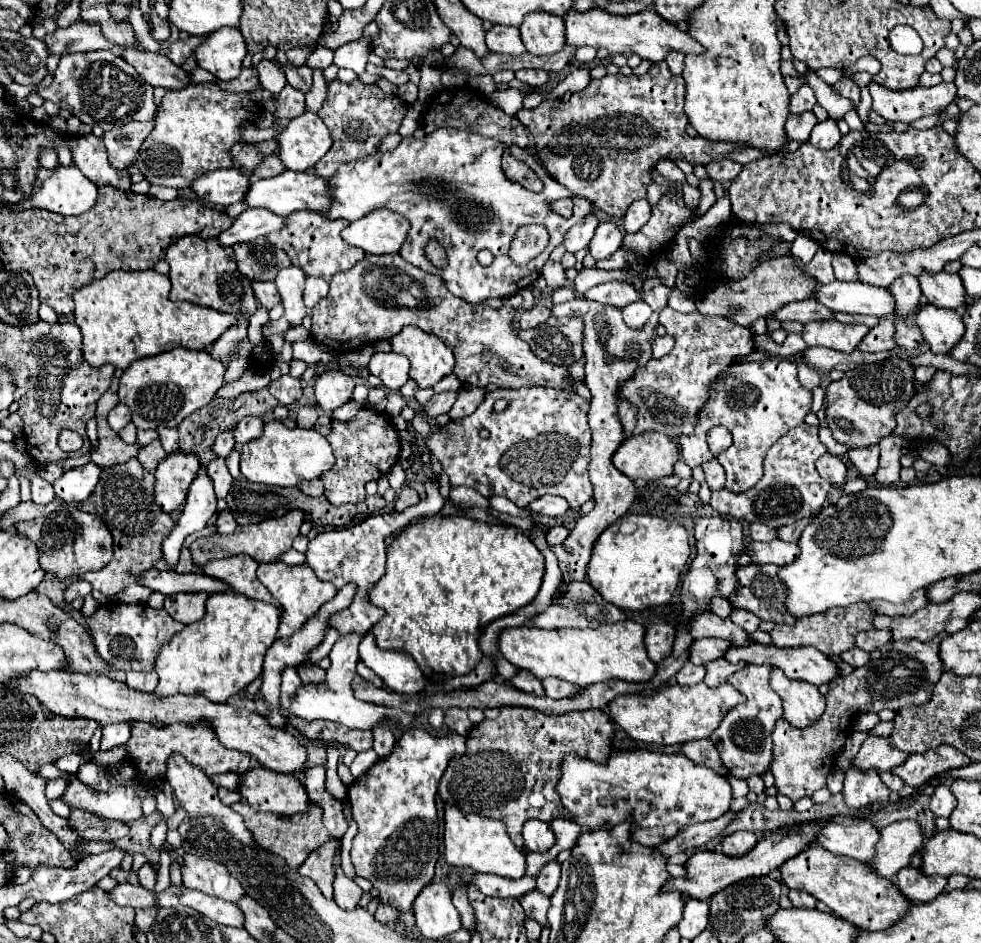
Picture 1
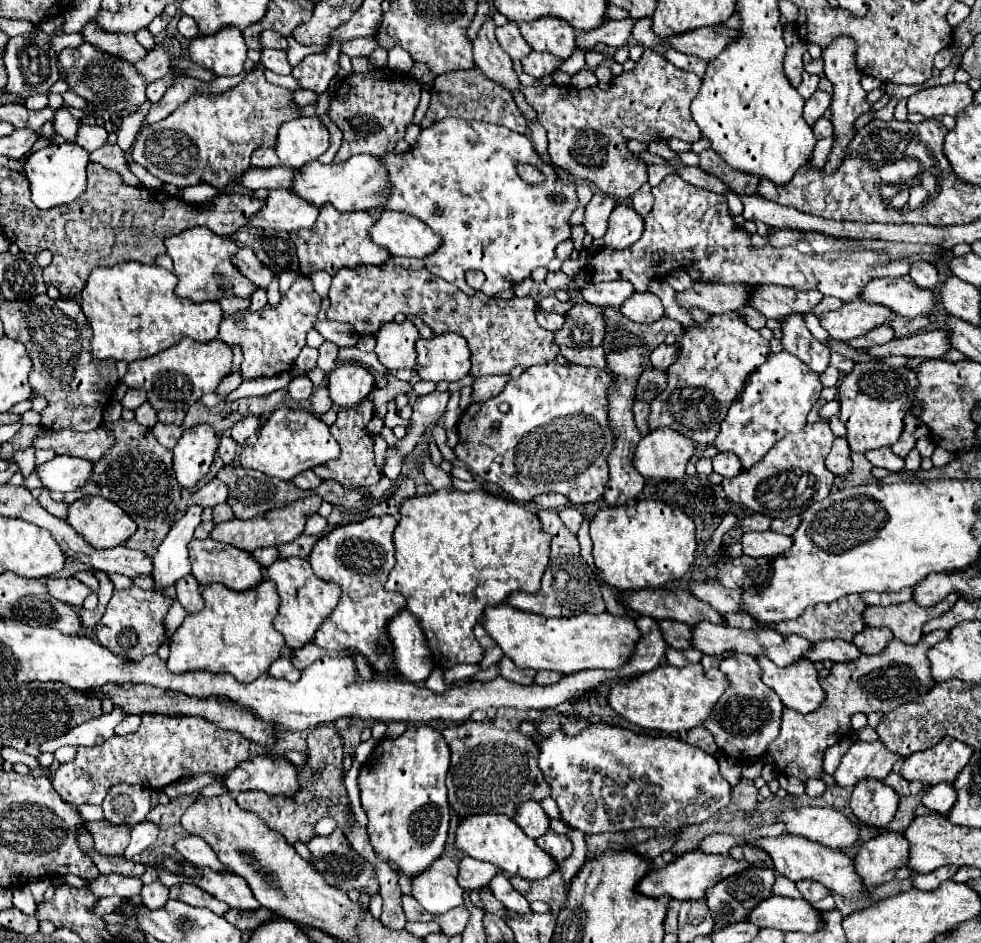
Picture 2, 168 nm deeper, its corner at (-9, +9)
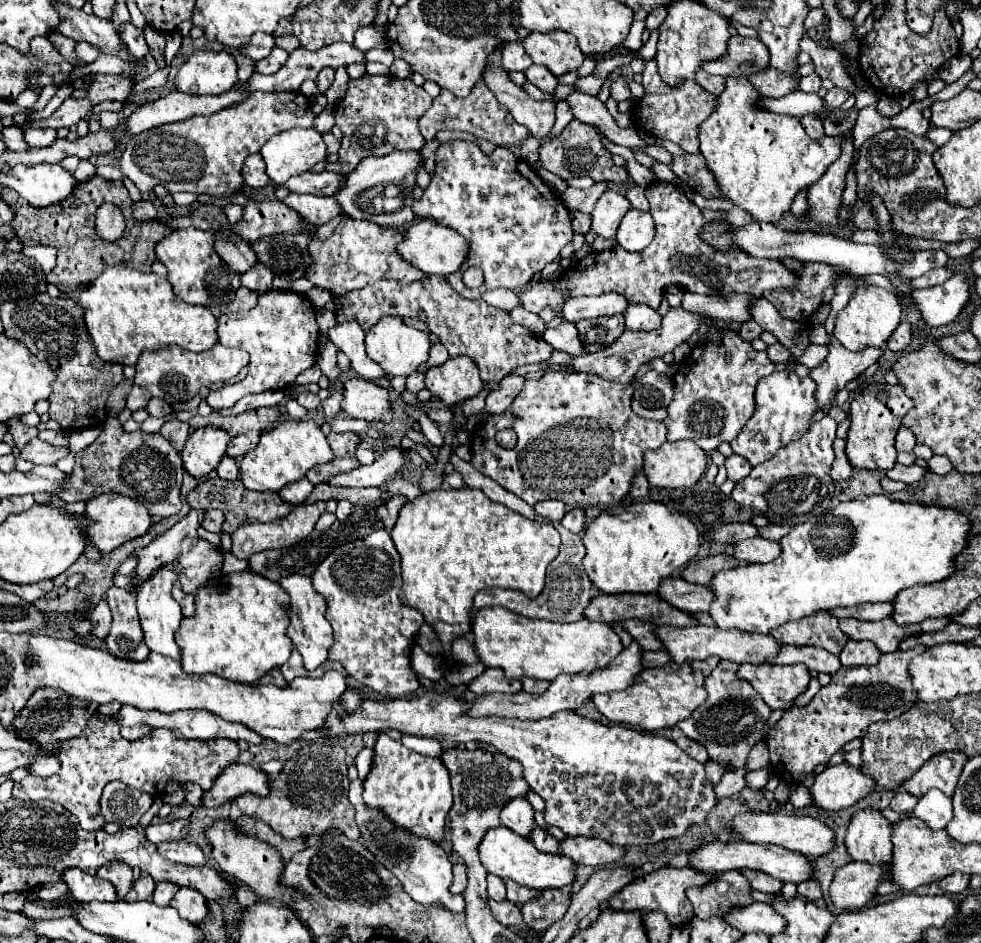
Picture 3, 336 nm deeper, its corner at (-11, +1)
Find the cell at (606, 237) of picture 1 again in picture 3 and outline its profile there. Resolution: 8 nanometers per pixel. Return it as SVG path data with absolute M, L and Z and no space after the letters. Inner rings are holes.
M630 209L620 227L618 227L618 245L622 245L626 251L642 251L652 243L656 235L656 227L652 221L652 215L646 211Z

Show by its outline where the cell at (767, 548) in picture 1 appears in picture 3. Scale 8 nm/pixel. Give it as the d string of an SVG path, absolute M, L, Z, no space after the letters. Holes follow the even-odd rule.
M764 537L744 539L734 545L734 557L746 563L770 563L780 555L780 545Z

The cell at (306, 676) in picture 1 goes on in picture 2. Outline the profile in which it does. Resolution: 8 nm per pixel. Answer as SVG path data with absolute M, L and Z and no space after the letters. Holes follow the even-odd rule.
M306 643L302 649L298 649L294 655L292 655L292 663L298 667L298 669L306 669L308 665L312 665L316 659L320 659L322 655L330 655L326 653L322 647L314 645L314 643Z

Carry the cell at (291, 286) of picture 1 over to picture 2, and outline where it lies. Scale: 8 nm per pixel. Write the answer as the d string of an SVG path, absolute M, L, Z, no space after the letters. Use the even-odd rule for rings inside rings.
M298 273L288 293L276 307L266 305L260 311L244 311L244 323L234 323L230 315L224 315L220 323L220 337L228 345L240 345L244 359L242 359L242 377L256 379L256 377L272 377L282 371L288 371L296 361L298 353L306 345L306 333L312 329L316 315L320 311L320 297L314 291L314 285L308 275Z

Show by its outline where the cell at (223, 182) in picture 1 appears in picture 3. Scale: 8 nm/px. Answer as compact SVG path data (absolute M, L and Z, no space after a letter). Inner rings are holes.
M322 171L322 173L302 173L298 177L292 177L284 187L288 187L292 193L312 193L312 195L336 195L340 191L340 185L344 185L344 175Z

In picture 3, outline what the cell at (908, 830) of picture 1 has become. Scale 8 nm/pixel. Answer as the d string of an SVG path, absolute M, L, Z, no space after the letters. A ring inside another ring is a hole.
M856 861L838 867L828 891L832 905L846 911L856 911L864 907L876 893L876 887L882 877L880 869L882 869L880 865L868 865Z

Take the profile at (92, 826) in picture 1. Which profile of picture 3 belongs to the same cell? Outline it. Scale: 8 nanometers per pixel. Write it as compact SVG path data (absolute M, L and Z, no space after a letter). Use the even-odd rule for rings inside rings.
M112 861L112 863L104 865L104 867L100 867L96 875L110 881L116 887L118 899L124 899L128 889L132 889L132 885L134 885L132 869L128 865L124 865L124 863L120 863L120 861Z

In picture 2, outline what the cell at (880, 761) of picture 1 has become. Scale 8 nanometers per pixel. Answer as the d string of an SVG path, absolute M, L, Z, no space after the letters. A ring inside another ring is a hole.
M856 741L842 757L834 773L834 779L842 787L854 785L862 777L884 779L892 771L898 759L902 757L898 757L898 753L890 753L890 749L882 745L882 741L874 741L874 743Z

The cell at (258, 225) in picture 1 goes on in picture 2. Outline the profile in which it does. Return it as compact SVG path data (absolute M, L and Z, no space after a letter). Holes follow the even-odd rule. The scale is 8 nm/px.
M270 191L264 207L250 219L250 227L296 231L312 227L318 217L318 207L292 195L290 191Z

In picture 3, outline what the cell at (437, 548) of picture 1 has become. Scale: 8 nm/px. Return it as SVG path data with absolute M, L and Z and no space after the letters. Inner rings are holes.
M470 487L436 489L404 503L392 541L402 557L402 601L418 609L438 633L448 665L454 665L448 655L452 641L470 631L474 595L486 587L502 587L538 597L546 567L560 553L560 533L552 523L526 519Z

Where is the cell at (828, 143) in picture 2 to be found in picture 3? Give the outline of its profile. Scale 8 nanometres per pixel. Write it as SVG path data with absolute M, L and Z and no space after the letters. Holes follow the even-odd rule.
M803 189L796 195L792 205L791 205L791 211L796 215L796 216L801 216L807 209L808 203L807 203L807 193L808 189Z

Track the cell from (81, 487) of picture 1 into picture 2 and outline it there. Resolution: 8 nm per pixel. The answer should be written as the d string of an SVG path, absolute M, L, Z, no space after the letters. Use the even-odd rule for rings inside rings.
M54 457L52 461L36 467L42 483L50 491L78 491L90 479L94 469L92 461L82 461L78 457Z

